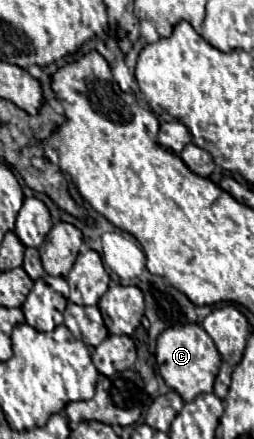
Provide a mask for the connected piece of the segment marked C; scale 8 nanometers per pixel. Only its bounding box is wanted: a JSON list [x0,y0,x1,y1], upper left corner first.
[157,325,221,401]

